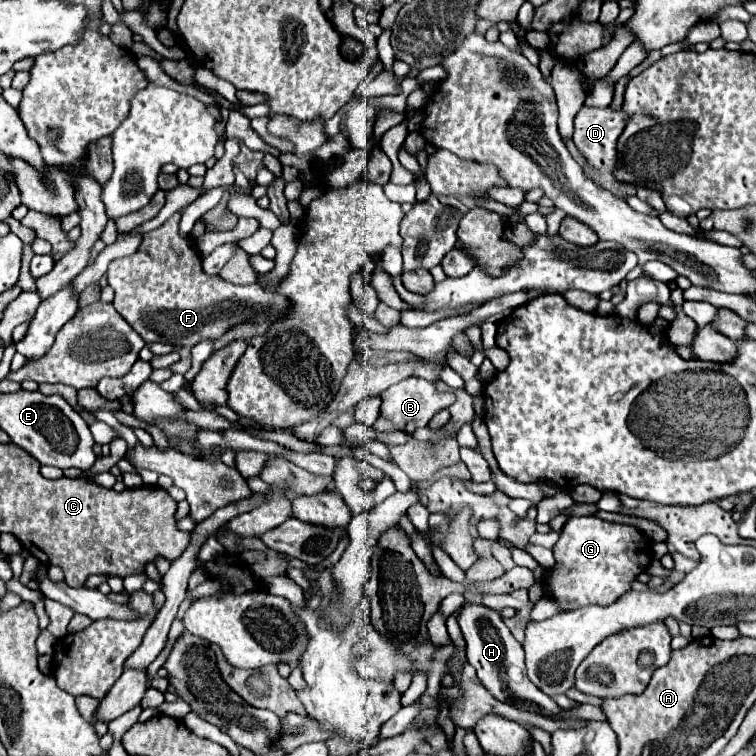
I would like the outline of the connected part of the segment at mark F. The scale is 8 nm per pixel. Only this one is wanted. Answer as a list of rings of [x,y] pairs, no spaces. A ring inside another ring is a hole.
[[[180,212],[158,230],[144,234],[140,248],[126,258],[110,262],[108,286],[114,288],[114,308],[148,342],[168,342],[192,348],[204,338],[216,340],[230,326],[252,320],[272,324],[288,306],[278,292],[266,292],[260,284],[236,286],[222,276],[210,276],[202,268],[202,256],[190,236],[180,234]]]

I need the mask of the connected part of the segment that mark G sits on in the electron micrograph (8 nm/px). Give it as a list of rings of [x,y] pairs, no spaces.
[[[572,516],[562,526],[554,556],[558,564],[548,572],[546,586],[548,594],[560,602],[562,610],[574,610],[588,604],[606,606],[628,592],[630,582],[646,570],[652,560],[652,542],[634,526],[606,522],[598,516]]]

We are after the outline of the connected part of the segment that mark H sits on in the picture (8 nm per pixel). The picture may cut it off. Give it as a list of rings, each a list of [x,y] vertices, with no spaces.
[[[464,602],[464,606],[458,612],[458,626],[466,638],[468,646],[468,662],[476,668],[476,676],[482,680],[486,690],[500,702],[506,702],[510,706],[516,706],[520,710],[536,712],[536,714],[556,714],[560,706],[540,692],[528,678],[526,678],[526,668],[524,668],[524,650],[522,644],[512,636],[508,626],[502,622],[500,612],[474,604],[474,602]]]

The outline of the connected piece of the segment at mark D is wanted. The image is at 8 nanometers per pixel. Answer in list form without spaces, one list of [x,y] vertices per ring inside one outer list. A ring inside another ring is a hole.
[[[582,108],[578,114],[576,114],[576,120],[574,120],[574,144],[576,148],[584,154],[584,158],[588,160],[590,164],[590,170],[584,170],[588,178],[592,178],[594,182],[598,182],[600,186],[604,186],[606,190],[610,190],[612,194],[616,196],[624,196],[624,194],[634,194],[634,186],[628,186],[628,184],[620,184],[614,176],[612,176],[612,170],[614,170],[614,160],[616,160],[616,140],[620,136],[620,132],[624,130],[624,120],[626,120],[626,114],[622,110],[614,112],[610,108]]]

